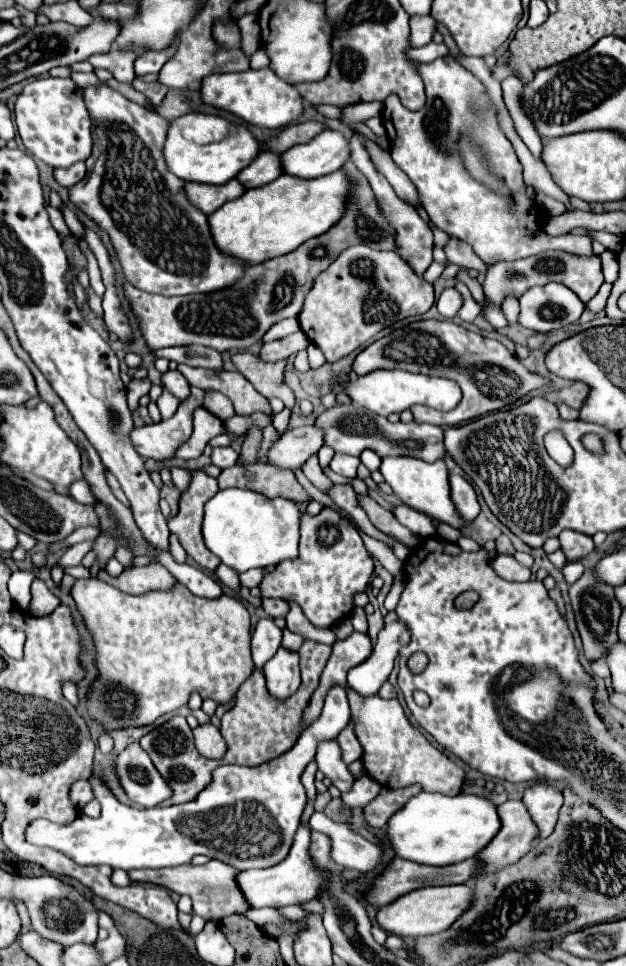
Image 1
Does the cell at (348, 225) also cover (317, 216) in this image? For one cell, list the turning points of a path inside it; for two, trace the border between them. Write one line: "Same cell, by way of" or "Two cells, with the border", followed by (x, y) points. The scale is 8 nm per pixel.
Two cells, with the border (254, 265), (277, 256), (284, 256), (296, 250), (307, 240), (321, 236), (321, 234), (330, 230), (345, 215), (352, 182), (349, 175), (342, 169)

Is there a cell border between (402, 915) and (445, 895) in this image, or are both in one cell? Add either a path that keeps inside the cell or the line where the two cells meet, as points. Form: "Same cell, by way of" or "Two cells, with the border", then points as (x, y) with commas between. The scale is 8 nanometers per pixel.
Same cell, by way of (423, 902)

